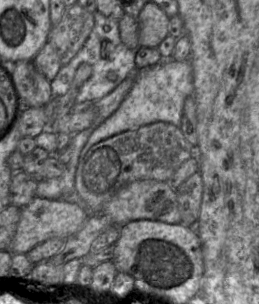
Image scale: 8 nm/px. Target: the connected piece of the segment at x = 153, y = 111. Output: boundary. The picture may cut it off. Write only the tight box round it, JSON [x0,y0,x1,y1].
[82,57,193,158]

